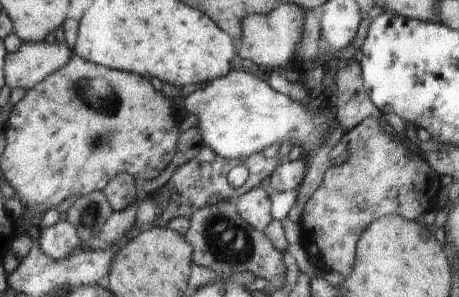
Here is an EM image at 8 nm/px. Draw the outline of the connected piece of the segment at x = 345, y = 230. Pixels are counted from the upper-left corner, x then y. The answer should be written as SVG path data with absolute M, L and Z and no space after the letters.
M381 113L367 116L355 129L347 131L330 153L331 166L325 169L325 174L319 188L307 200L301 218L301 228L305 233L307 253L313 264L326 272L339 272L344 277L353 272L353 264L357 261L357 242L359 236L369 227L371 222L377 222L385 216L397 215L404 219L416 219L435 206L437 190L439 190L439 176L428 162L419 156L411 154L401 142L389 138L381 126L387 121Z

